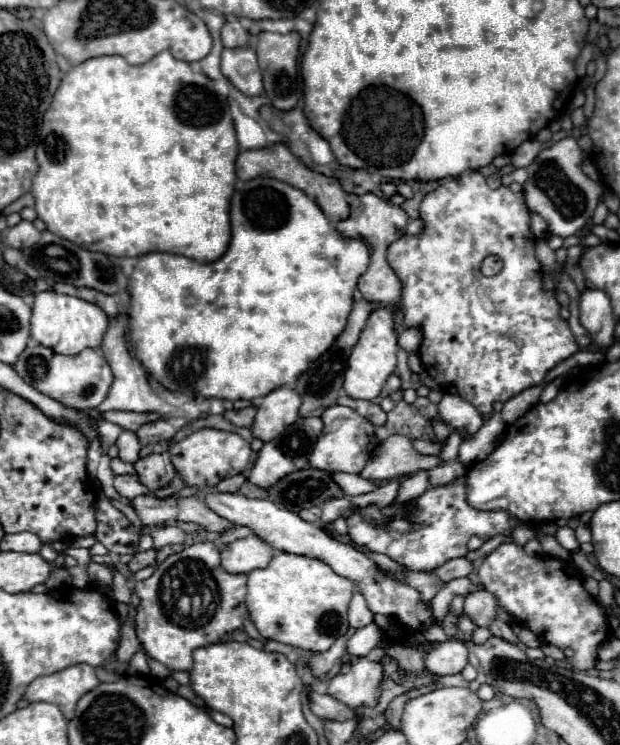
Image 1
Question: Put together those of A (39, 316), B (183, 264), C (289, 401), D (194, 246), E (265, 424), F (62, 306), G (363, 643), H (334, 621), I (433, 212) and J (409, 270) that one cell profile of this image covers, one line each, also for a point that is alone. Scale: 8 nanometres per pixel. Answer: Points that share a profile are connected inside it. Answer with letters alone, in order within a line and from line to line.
A F
B
C E
D
G
H
I J

